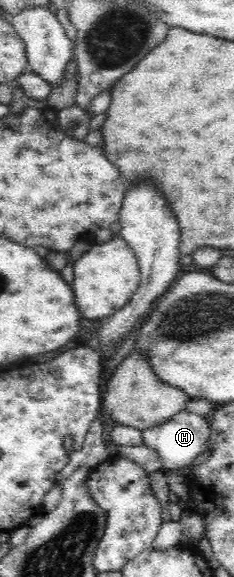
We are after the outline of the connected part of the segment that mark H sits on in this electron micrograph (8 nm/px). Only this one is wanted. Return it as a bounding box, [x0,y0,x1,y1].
[143,411,210,470]

